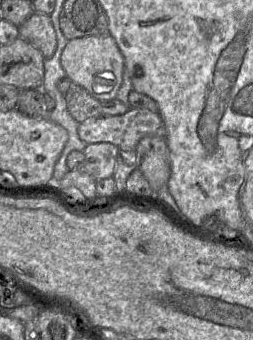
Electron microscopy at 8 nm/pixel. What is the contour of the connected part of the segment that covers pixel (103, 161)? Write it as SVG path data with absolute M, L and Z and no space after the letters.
M107 142L88 144L83 153L85 155L84 172L95 180L113 177L120 153L116 145Z

